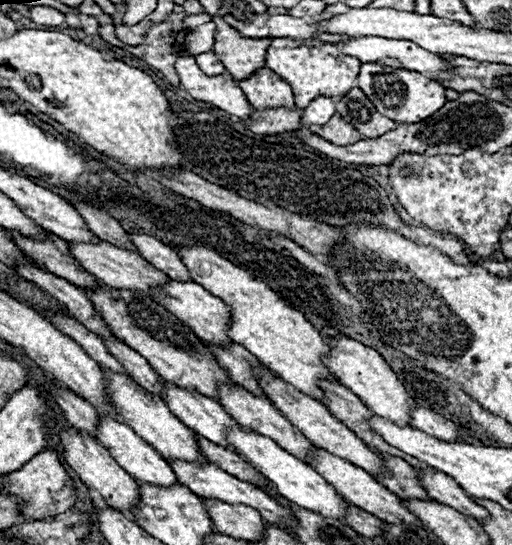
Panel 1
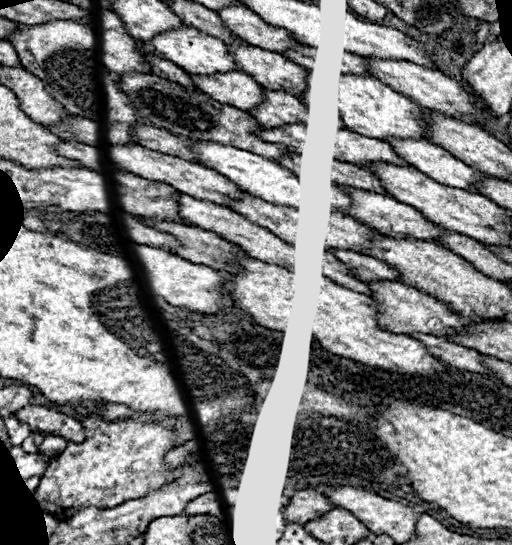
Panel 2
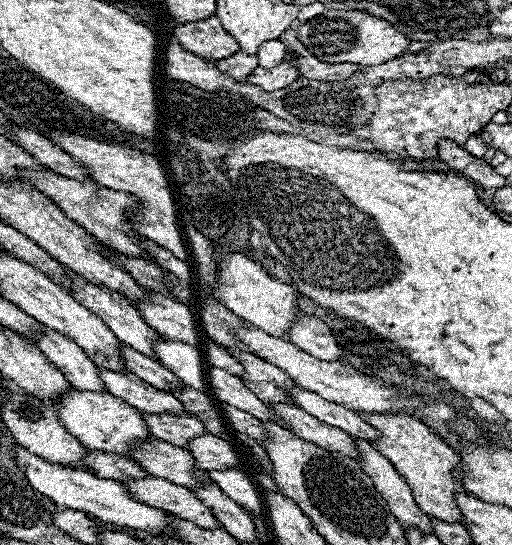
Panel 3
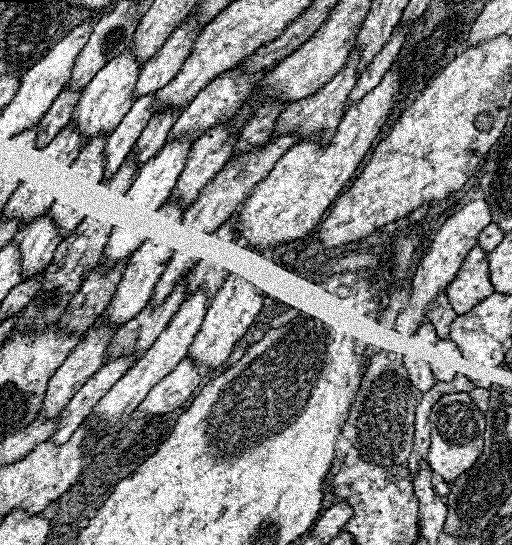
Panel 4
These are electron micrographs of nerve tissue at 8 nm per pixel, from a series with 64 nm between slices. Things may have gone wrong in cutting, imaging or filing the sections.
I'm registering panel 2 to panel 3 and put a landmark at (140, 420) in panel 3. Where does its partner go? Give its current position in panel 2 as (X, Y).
(357, 123)

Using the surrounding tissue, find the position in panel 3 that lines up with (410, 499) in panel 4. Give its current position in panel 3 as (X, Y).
(433, 79)

